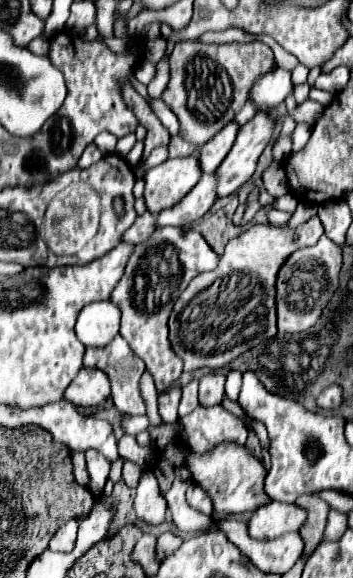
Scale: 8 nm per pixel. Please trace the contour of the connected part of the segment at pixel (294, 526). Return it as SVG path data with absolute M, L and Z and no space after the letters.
M270 501L258 507L258 511L254 511L248 523L248 533L254 539L276 539L284 533L298 531L304 519L306 519L304 509L298 509L292 503Z

